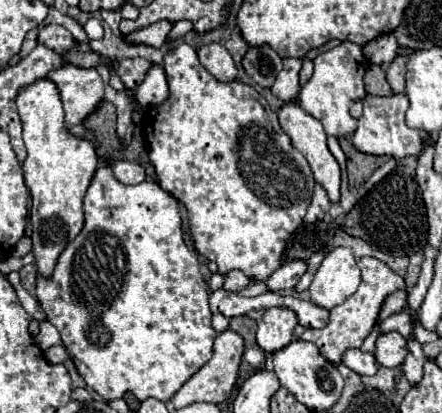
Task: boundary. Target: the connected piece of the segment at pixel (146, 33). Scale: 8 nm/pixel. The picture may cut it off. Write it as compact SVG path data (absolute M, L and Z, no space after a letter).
M161 20L161 22L155 22L151 26L147 26L147 28L141 28L141 30L135 30L131 34L123 36L123 40L129 42L129 44L133 44L133 46L135 44L145 44L145 46L161 48L163 42L165 42L165 38L167 38L167 34L169 34L169 30L171 30L171 26L173 26L171 22Z

